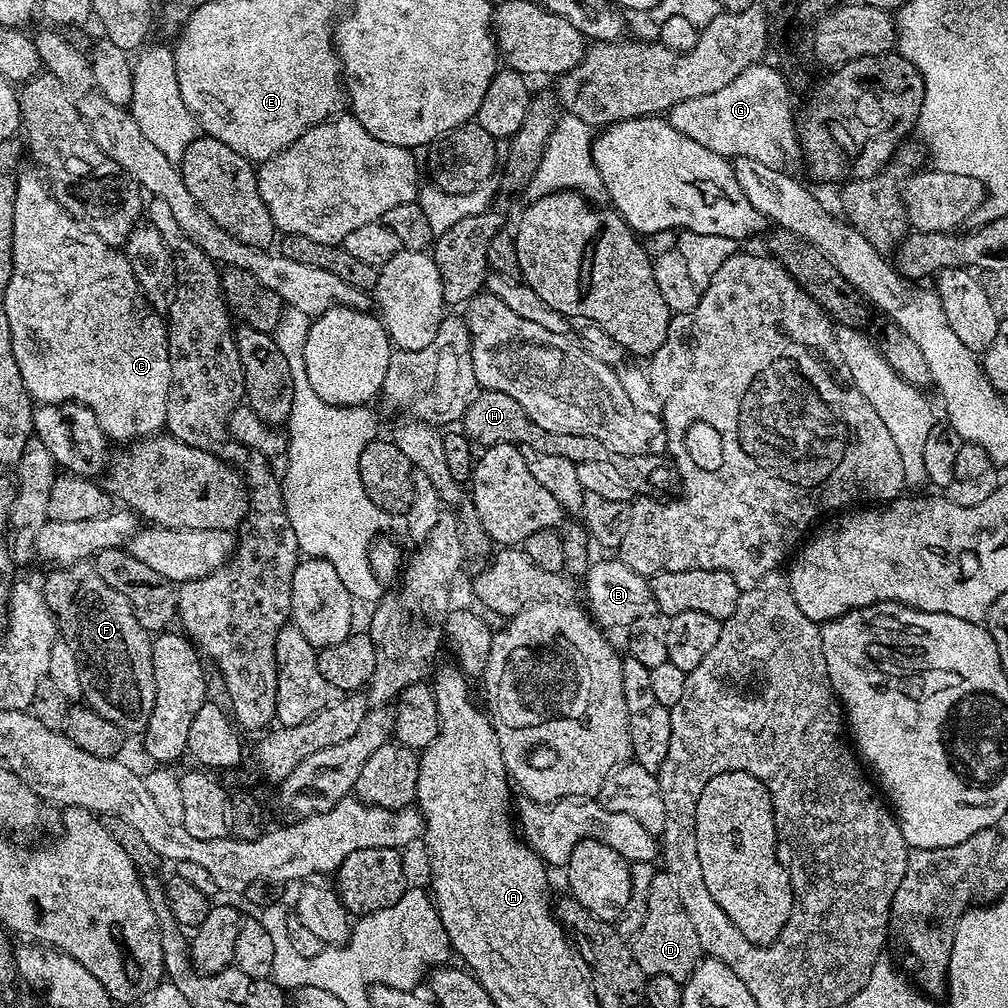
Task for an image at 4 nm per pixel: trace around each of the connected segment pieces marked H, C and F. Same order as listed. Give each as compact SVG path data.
M498 390L477 391L462 417L462 431L469 440L473 442L481 440L481 445L484 446L529 444L534 446L534 450L542 450L542 454L558 454L562 458L570 458L570 462L576 465L582 462L611 462L614 466L618 466L618 470L622 470L629 482L640 490L647 489L644 487L647 486L648 480L656 488L662 487L668 480L667 470L656 468L656 460L648 456L649 454L614 452L610 446L598 442L598 438L590 438L586 434L558 434L550 430L542 430L542 426L535 424L526 414L526 410L522 410L522 406L518 406L518 402L510 398L510 394L502 394Z
M36 170L33 172L21 171L17 178L17 192L13 206L13 268L9 284L2 295L2 306L6 310L6 318L10 322L14 358L18 362L22 382L33 401L39 402L41 405L65 402L84 404L90 410L94 410L105 437L112 439L113 436L116 440L124 440L123 442L131 441L133 438L147 438L164 428L166 406L172 387L172 371L168 357L168 330L165 321L162 319L161 313L148 303L143 287L136 281L134 270L123 251L119 247L102 242L102 238L98 238L98 234L89 232L79 220L74 219L49 193L43 175Z
M91 563L60 566L53 572L56 573L42 584L44 599L54 602L54 615L58 621L59 631L63 639L68 640L76 651L80 691L87 707L102 714L102 718L114 722L125 734L143 733L156 705L150 634L140 625L138 618L134 618L130 602L126 602L126 598L122 598L122 594L118 594L114 586L106 586L106 582L102 582Z

